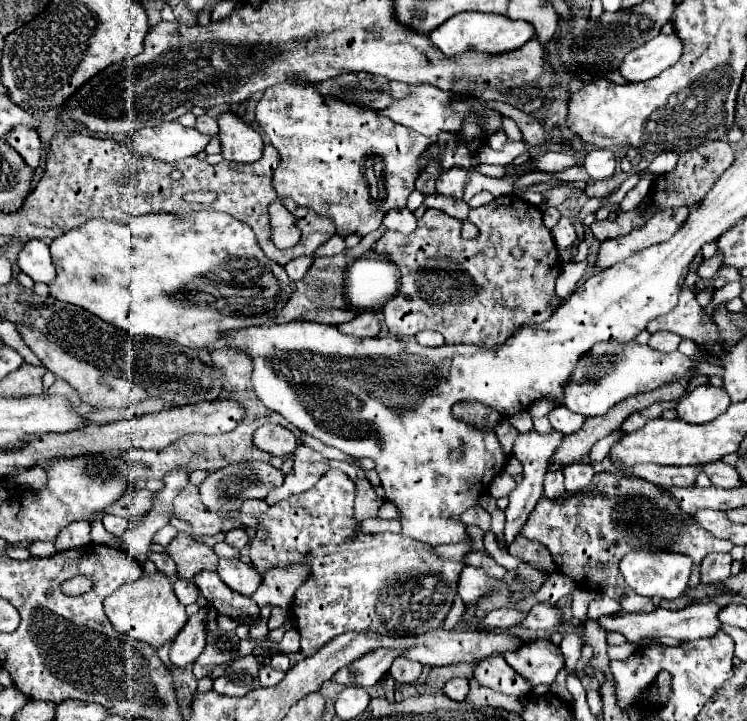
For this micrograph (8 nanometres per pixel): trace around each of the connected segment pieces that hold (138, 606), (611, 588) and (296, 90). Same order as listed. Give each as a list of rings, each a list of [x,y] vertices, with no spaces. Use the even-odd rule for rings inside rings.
[[[165,574],[141,576],[137,582],[121,586],[119,592],[111,594],[105,600],[105,614],[109,616],[115,630],[129,634],[137,640],[143,640],[153,648],[159,648],[165,642],[173,640],[187,622],[185,606],[177,600],[171,582]]]
[[[595,474],[593,484],[581,492],[567,492],[561,500],[541,498],[521,530],[529,540],[545,544],[559,570],[571,576],[579,586],[611,596],[625,612],[655,610],[651,598],[639,596],[627,588],[619,572],[619,560],[637,548],[681,552],[693,558],[693,574],[689,586],[699,584],[699,564],[711,552],[729,552],[731,544],[711,536],[711,532],[697,526],[695,518],[683,512],[677,502],[663,494],[655,484],[643,478],[625,478],[619,474]]]
[[[287,80],[287,84],[267,88],[255,114],[259,126],[281,154],[281,162],[273,174],[277,198],[293,198],[299,206],[313,208],[321,216],[331,218],[337,226],[337,234],[343,238],[349,234],[367,236],[381,226],[387,210],[405,208],[415,188],[413,182],[419,176],[419,156],[431,146],[427,136],[395,124],[373,108],[347,104],[335,96],[323,96],[311,82],[299,84],[299,80]]]

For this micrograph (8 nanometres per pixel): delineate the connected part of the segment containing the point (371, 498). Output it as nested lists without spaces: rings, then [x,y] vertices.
[[[369,484],[369,488],[357,492],[357,510],[355,510],[355,518],[359,522],[367,520],[367,518],[375,518],[379,508],[385,504],[385,500],[381,496],[377,496],[377,492],[373,490],[373,486]]]

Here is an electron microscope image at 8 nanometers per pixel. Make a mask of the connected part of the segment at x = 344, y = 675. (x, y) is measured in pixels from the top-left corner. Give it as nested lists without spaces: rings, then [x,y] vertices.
[[[387,648],[373,650],[373,652],[357,658],[349,666],[341,668],[339,672],[335,672],[335,676],[331,680],[337,684],[343,684],[343,686],[359,684],[363,688],[369,688],[369,686],[377,684],[385,672],[389,672],[391,662],[397,656],[401,656],[401,652],[397,652],[397,650],[387,650]]]

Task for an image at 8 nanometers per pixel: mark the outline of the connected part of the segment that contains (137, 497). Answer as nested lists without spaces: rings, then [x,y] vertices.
[[[127,488],[127,492],[117,500],[117,504],[111,504],[111,508],[105,508],[105,512],[129,520],[129,516],[143,516],[151,508],[151,500],[153,492],[145,488]]]

